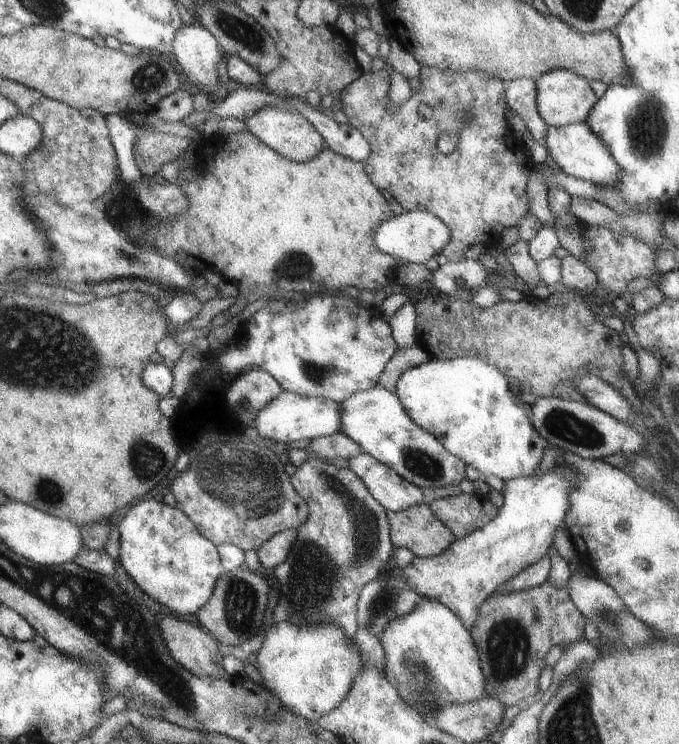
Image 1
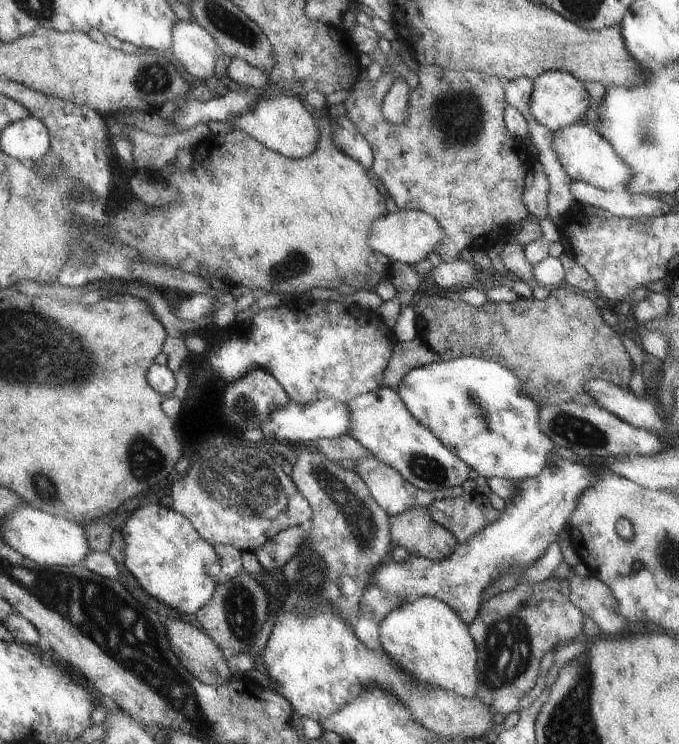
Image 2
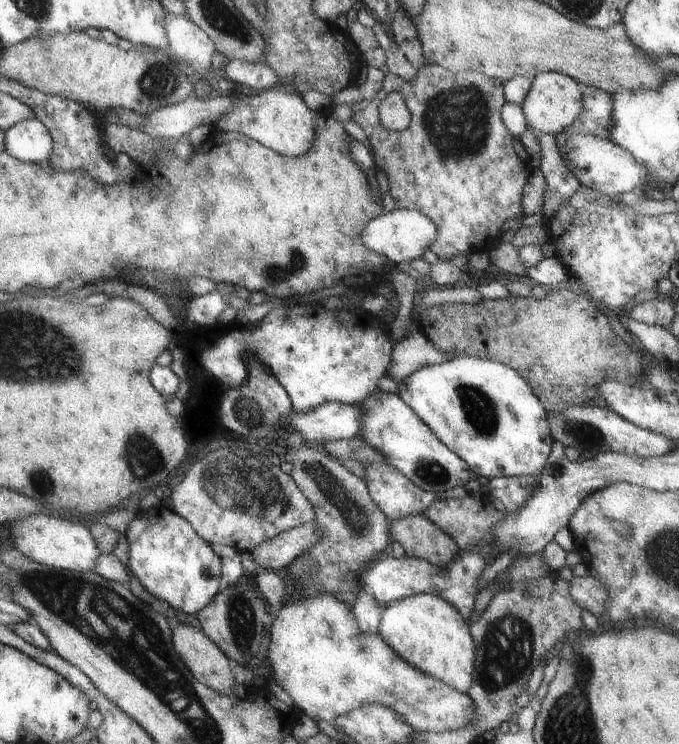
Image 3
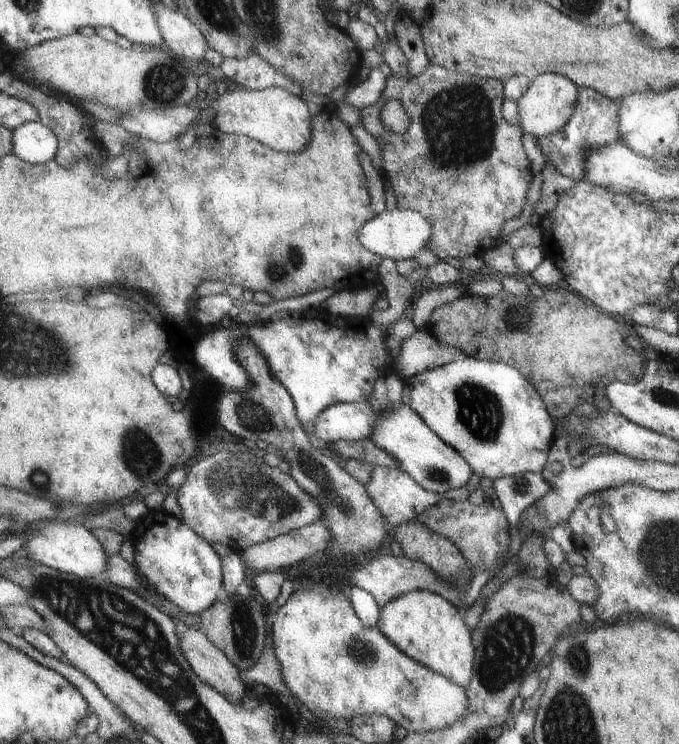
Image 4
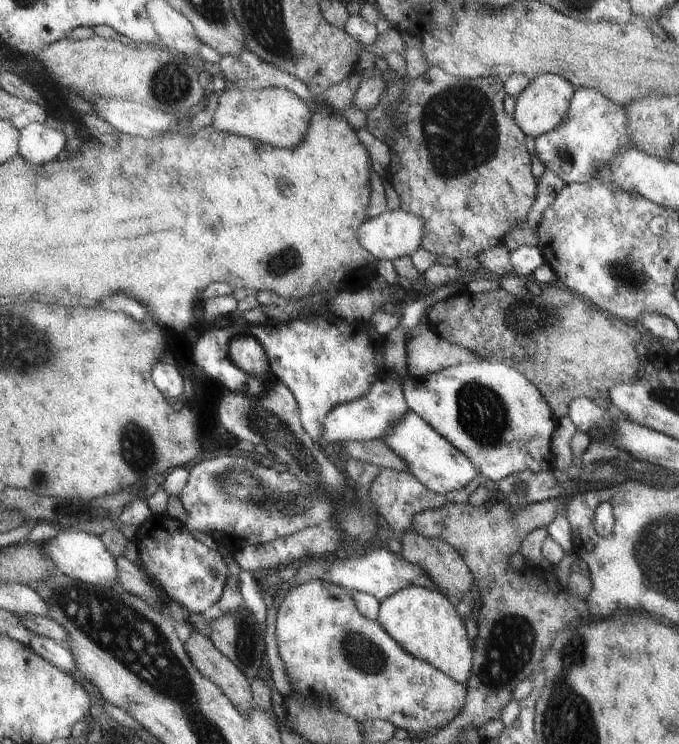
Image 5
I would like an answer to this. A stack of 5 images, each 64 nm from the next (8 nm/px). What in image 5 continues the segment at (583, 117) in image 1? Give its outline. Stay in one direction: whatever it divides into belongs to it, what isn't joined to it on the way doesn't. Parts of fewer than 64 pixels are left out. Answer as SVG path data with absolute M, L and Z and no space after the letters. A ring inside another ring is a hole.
M543 74L537 80L533 80L533 84L519 98L515 98L513 118L517 120L519 128L527 136L537 140L539 136L559 128L559 124L563 122L563 118L565 118L565 114L569 110L573 94L575 94L575 86L571 82L567 82L561 74Z

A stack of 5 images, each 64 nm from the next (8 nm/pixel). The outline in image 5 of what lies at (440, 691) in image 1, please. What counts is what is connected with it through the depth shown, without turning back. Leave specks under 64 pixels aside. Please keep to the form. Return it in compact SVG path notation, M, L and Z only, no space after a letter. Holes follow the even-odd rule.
M421 586L399 590L391 598L383 600L377 620L413 656L435 664L445 674L463 684L471 682L471 674L475 668L475 646L469 640L465 620L459 614L457 604L443 592Z

